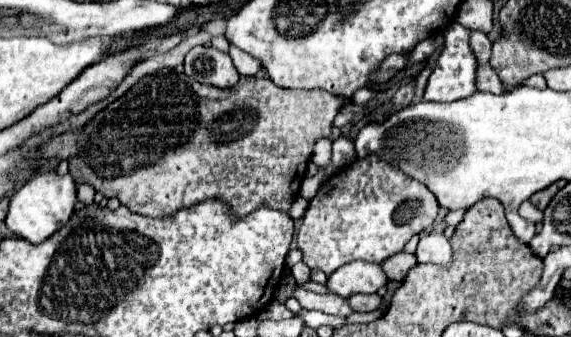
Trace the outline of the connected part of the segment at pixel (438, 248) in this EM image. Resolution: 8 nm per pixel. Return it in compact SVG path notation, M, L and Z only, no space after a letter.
M429 232L419 240L415 256L419 264L449 266L451 264L451 244L443 236L443 232Z

